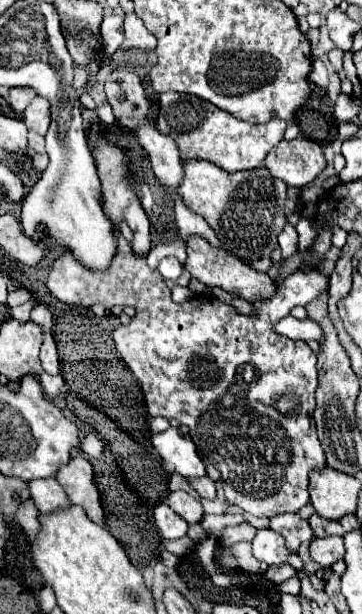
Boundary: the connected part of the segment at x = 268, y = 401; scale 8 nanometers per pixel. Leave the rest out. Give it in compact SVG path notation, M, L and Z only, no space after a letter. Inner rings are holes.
M117 231L117 255L107 271L89 271L87 267L81 267L69 251L65 251L51 267L47 287L59 301L69 305L135 307L137 315L131 317L129 325L115 329L113 341L119 357L141 385L149 417L159 415L177 419L191 429L191 439L205 463L207 477L223 485L225 497L231 505L237 505L255 517L297 513L309 503L309 471L321 471L321 467L325 467L325 455L313 423L319 371L317 357L311 347L305 341L293 341L277 335L277 331L273 331L273 323L287 317L293 307L307 305L311 299L325 293L329 289L329 277L319 271L293 271L271 299L257 299L257 303L253 303L253 315L237 315L233 307L211 295L197 295L183 305L173 303L161 273L157 269L149 269L145 261L145 257L137 257L133 253L129 241L121 231ZM193 363L199 363L199 375L193 373Z

